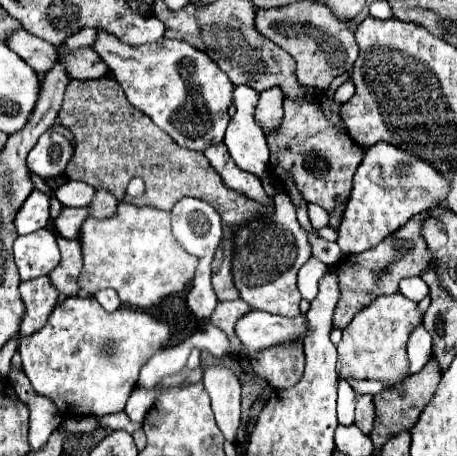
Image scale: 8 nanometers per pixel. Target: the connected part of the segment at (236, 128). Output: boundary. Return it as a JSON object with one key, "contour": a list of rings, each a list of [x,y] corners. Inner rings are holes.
{"contour":[[[245,84],[233,86],[233,104],[237,108],[237,114],[231,118],[223,142],[241,170],[251,172],[259,178],[265,178],[269,176],[269,148],[265,142],[263,130],[255,124],[255,118],[251,116],[251,112],[255,112],[255,100],[259,100],[259,92],[255,92],[253,88],[247,88]]]}

